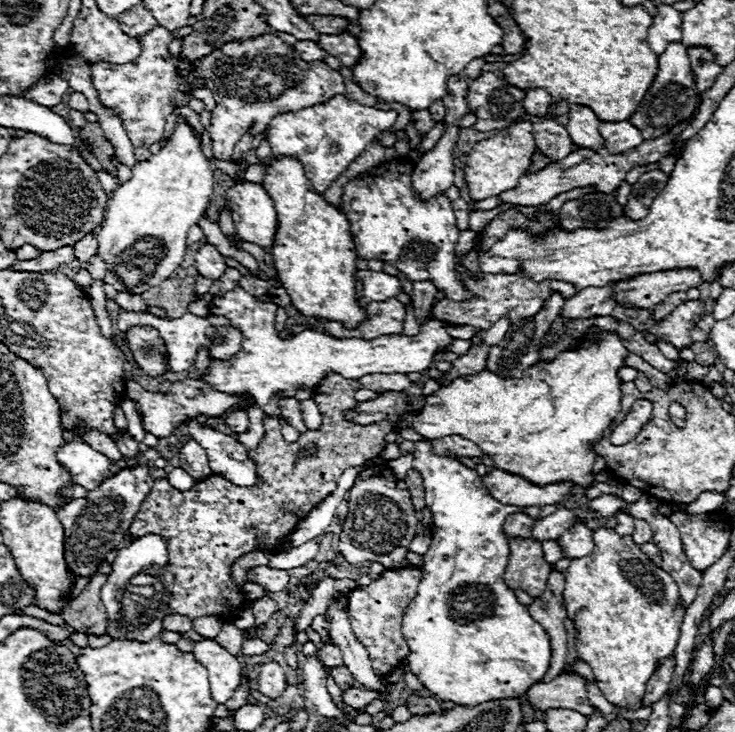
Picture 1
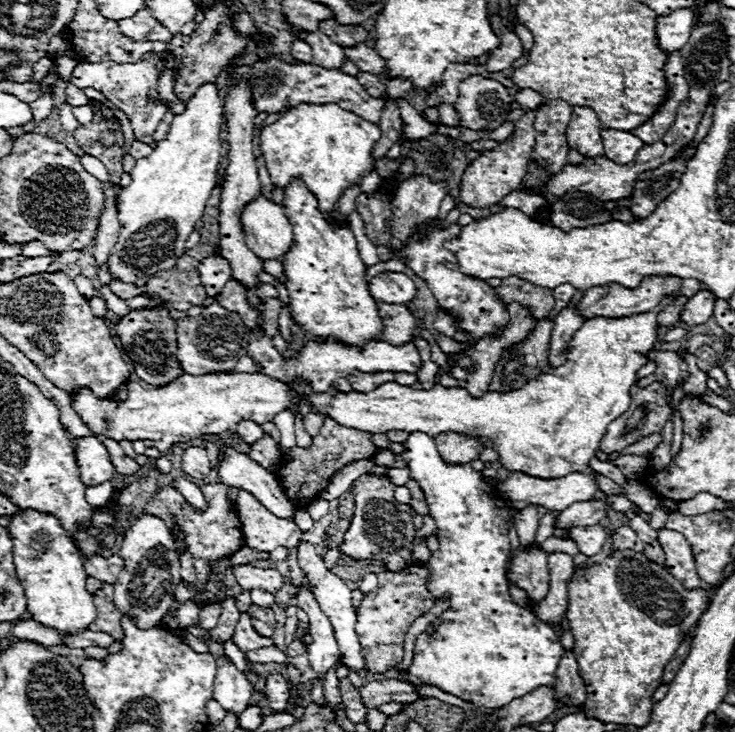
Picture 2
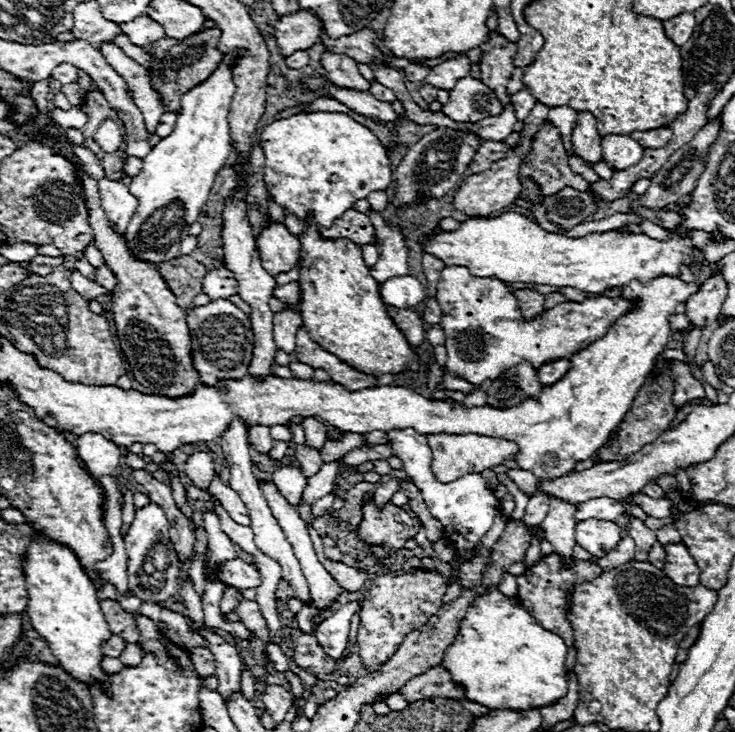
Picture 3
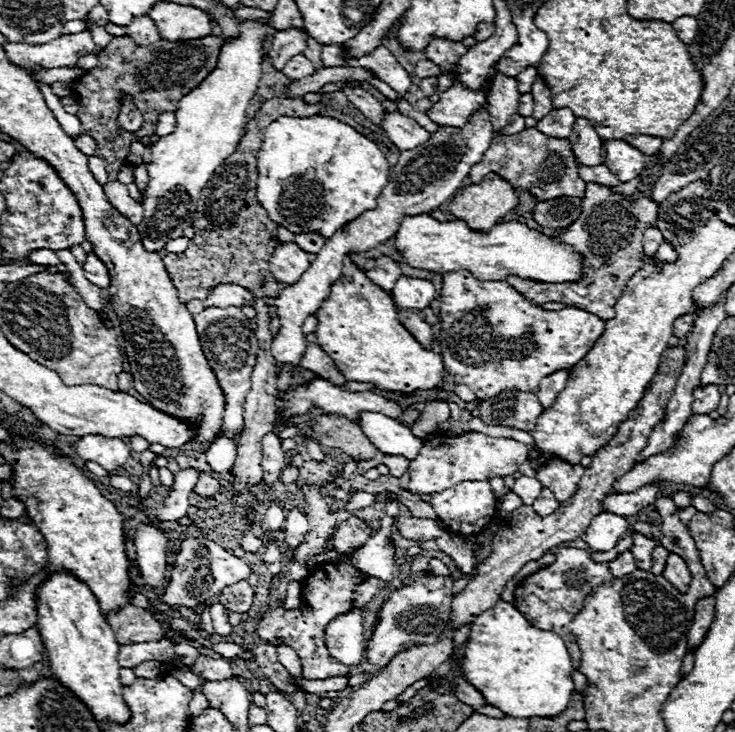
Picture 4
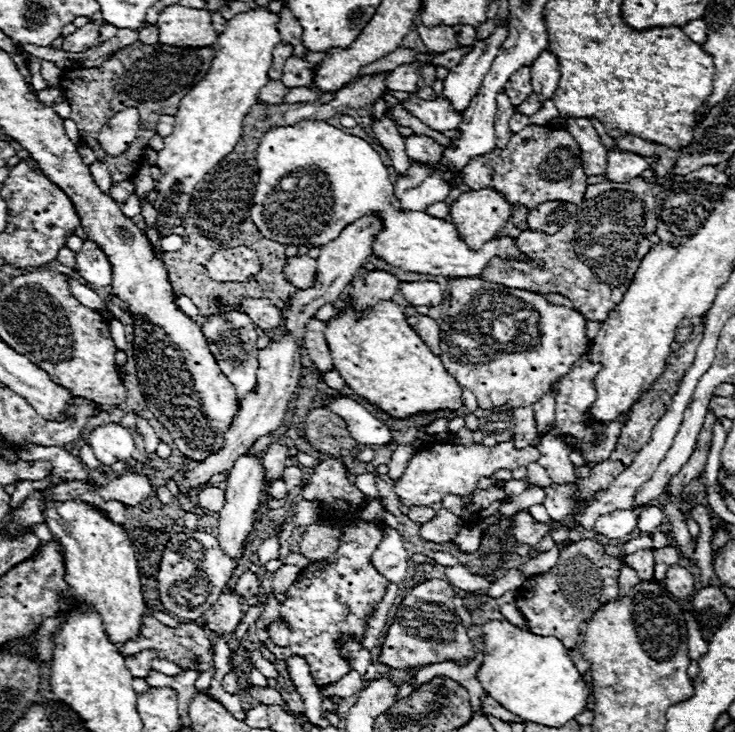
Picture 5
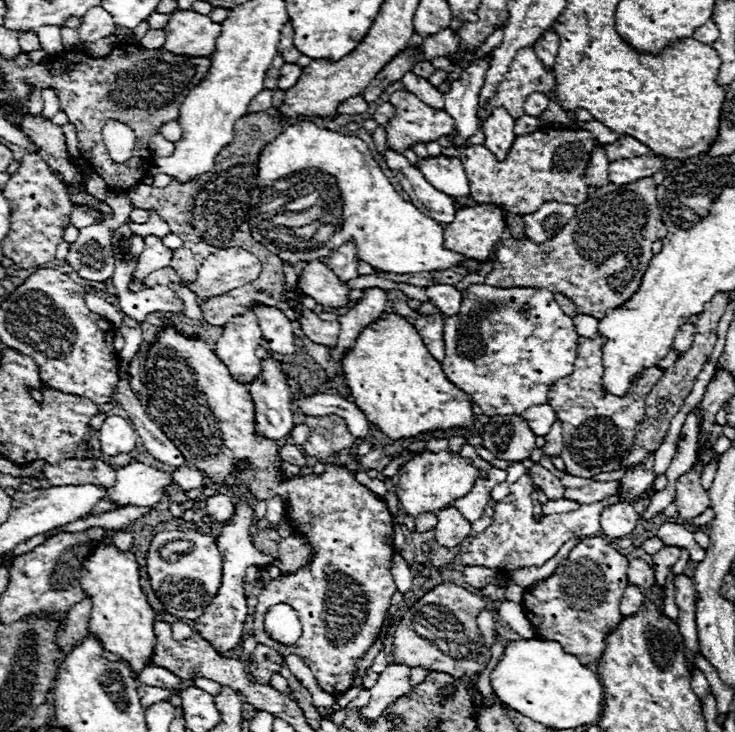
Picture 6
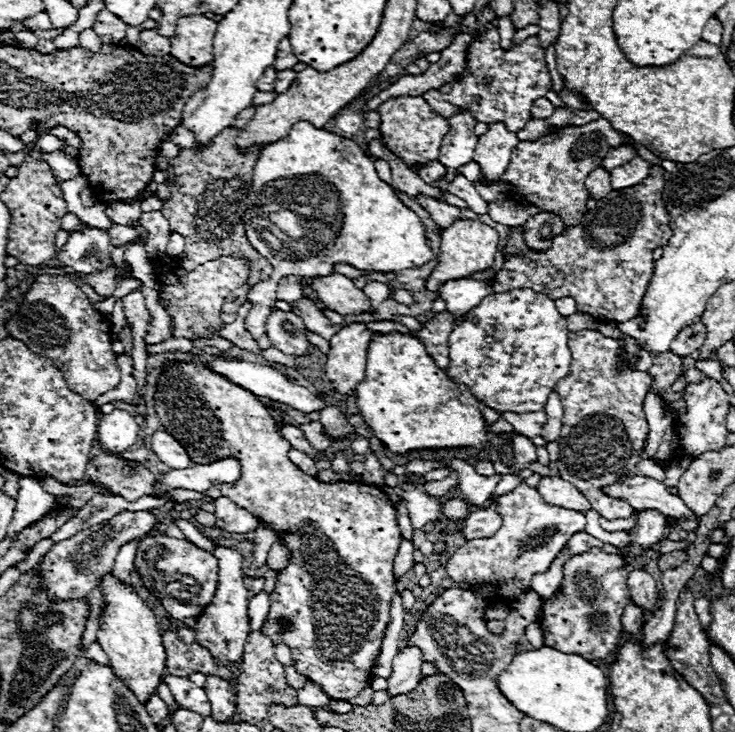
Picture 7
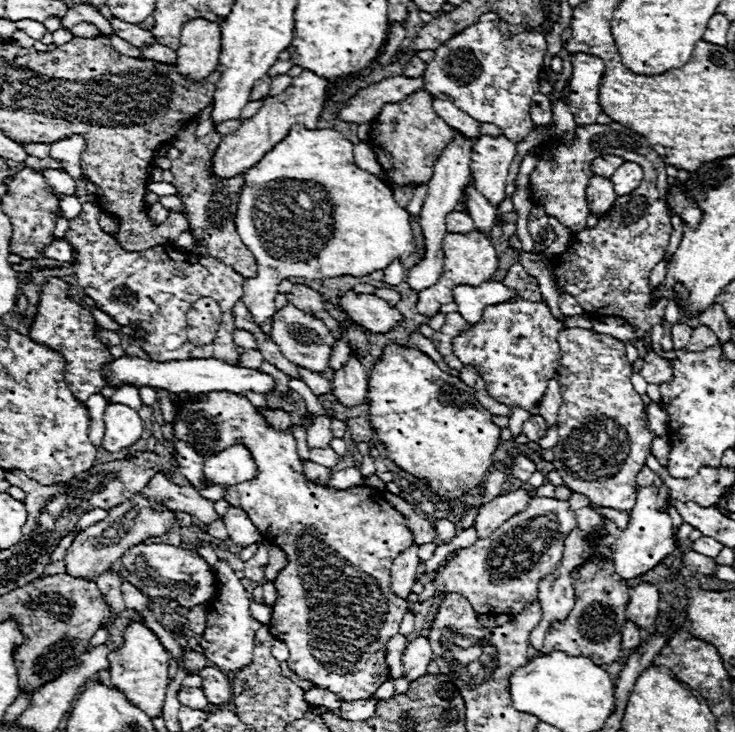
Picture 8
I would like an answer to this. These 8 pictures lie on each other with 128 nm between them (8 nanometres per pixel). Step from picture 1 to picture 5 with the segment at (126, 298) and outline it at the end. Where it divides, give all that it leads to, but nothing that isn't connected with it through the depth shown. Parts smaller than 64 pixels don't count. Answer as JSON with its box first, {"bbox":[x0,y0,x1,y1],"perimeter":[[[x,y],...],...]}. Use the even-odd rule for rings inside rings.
{"bbox":[76,240,112,288],"perimeter":[[[86,240],[82,250],[76,254],[76,264],[78,264],[78,272],[80,276],[94,284],[96,288],[100,286],[110,286],[112,282],[112,268],[110,268],[110,262],[106,258],[106,254],[102,254],[102,250]]]}

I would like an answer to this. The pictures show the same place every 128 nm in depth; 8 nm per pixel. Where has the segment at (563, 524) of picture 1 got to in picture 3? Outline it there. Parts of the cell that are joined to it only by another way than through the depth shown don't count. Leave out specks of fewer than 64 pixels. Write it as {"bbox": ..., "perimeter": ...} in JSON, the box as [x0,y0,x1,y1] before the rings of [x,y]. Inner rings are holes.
{"bbox":[574,498,626,522],"perimeter":[[[594,498],[588,502],[578,504],[574,518],[576,522],[588,520],[588,518],[598,518],[598,520],[614,520],[616,516],[620,516],[626,510],[626,504],[620,500],[612,500],[612,498]]]}

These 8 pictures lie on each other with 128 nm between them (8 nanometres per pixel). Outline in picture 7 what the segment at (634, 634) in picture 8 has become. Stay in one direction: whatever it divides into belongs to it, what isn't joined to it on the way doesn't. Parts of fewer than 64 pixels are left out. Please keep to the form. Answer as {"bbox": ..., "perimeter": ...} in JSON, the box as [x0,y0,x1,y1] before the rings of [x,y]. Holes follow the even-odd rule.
{"bbox":[622,600,644,634],"perimeter":[[[628,600],[628,604],[624,606],[624,614],[622,614],[624,632],[636,634],[642,628],[642,616],[644,616],[644,612],[632,600]]]}

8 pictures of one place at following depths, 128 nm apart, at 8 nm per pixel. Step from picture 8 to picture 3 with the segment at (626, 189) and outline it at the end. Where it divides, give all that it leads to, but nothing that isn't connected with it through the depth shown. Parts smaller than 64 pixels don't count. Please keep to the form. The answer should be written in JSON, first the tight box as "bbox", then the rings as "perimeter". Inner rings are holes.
{"bbox":[602,134,644,170],"perimeter":[[[606,134],[602,136],[602,160],[612,170],[626,170],[640,162],[644,148],[634,142],[630,136],[618,136],[618,134]]]}

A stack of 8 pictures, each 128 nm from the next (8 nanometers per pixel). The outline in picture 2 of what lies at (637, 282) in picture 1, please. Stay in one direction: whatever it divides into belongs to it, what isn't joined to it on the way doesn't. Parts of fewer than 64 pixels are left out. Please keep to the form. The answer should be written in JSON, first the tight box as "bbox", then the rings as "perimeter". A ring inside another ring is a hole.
{"bbox":[578,276,682,320],"perimeter":[[[652,276],[644,278],[638,288],[624,288],[624,286],[596,286],[584,292],[582,302],[578,304],[578,312],[584,314],[586,320],[594,316],[608,316],[608,318],[622,318],[622,316],[632,316],[632,314],[642,314],[650,312],[658,306],[662,296],[670,294],[680,294],[682,288],[682,278],[674,276]]]}

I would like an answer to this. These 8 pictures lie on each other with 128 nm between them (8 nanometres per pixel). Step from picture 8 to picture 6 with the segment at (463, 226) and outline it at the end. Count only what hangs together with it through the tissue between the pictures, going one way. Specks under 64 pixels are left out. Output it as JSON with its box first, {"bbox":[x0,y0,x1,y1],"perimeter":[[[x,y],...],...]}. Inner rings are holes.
{"bbox":[384,148,456,224],"perimeter":[[[386,148],[384,156],[386,156],[388,168],[394,172],[394,176],[402,184],[404,192],[410,196],[412,204],[418,210],[422,210],[426,216],[430,216],[442,224],[450,224],[454,220],[456,204],[448,194],[442,194],[440,190],[430,186],[424,180],[424,176],[420,174],[420,170],[414,168],[404,154],[398,154],[396,150]]]}

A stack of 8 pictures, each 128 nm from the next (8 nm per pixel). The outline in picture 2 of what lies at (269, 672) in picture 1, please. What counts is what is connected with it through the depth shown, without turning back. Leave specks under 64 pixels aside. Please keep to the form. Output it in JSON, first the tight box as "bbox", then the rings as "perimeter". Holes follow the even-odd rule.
{"bbox":[264,674,290,712],"perimeter":[[[270,674],[266,678],[264,694],[270,702],[270,708],[276,712],[282,712],[286,708],[288,696],[290,696],[290,684],[286,682],[286,678],[282,674]]]}

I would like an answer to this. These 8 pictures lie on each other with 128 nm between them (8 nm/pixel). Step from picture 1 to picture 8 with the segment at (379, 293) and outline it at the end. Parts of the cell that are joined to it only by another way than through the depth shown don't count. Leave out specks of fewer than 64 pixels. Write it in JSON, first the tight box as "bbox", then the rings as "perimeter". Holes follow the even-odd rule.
{"bbox":[454,282,516,324],"perimeter":[[[484,282],[482,286],[456,286],[454,288],[454,302],[458,306],[458,312],[470,324],[476,324],[482,318],[482,312],[486,306],[510,300],[514,296],[516,292],[506,288],[502,282]]]}

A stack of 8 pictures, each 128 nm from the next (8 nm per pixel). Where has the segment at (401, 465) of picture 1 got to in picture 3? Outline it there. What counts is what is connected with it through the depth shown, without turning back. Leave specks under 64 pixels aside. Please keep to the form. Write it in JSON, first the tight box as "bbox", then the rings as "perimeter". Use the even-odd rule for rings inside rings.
{"bbox":[376,478,404,506],"perimeter":[[[394,478],[394,480],[390,480],[390,482],[384,482],[384,484],[380,484],[378,488],[376,488],[376,502],[378,502],[378,506],[384,506],[390,498],[392,498],[392,494],[394,492],[398,492],[398,488],[404,484],[404,480],[398,480],[398,478]]]}

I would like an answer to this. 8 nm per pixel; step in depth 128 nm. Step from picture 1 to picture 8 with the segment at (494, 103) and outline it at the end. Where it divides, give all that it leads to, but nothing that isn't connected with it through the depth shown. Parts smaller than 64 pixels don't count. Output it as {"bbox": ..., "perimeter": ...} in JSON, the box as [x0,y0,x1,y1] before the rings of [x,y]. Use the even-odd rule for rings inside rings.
{"bbox":[370,90,454,188],"perimeter":[[[418,90],[402,102],[382,106],[382,112],[378,114],[376,122],[372,122],[370,130],[370,146],[376,152],[380,166],[388,174],[388,184],[392,188],[408,182],[428,182],[434,170],[432,164],[446,148],[450,138],[454,138],[454,130],[434,112],[432,96],[426,90]],[[428,158],[432,158],[432,162],[428,162]]]}

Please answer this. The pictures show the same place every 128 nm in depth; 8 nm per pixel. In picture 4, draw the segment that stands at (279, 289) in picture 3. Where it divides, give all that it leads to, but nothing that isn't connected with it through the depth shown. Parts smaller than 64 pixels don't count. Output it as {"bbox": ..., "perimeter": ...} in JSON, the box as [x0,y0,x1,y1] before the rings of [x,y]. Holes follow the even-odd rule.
{"bbox":[270,108,494,366],"perimeter":[[[482,108],[478,110],[478,114],[470,116],[470,122],[466,122],[462,130],[454,130],[452,126],[440,126],[440,130],[432,132],[424,144],[412,150],[404,150],[400,154],[400,160],[390,174],[390,182],[378,196],[378,206],[352,220],[346,226],[346,232],[338,230],[334,238],[330,238],[316,254],[310,270],[306,270],[306,274],[302,274],[298,282],[284,286],[278,298],[270,300],[270,304],[276,306],[276,314],[280,316],[280,332],[272,342],[272,356],[276,358],[278,366],[286,362],[298,364],[302,350],[306,348],[302,322],[306,316],[314,314],[320,308],[322,300],[330,294],[330,286],[340,278],[344,254],[364,252],[378,246],[380,242],[386,242],[390,236],[394,236],[404,216],[428,214],[430,210],[452,198],[464,186],[464,178],[468,176],[470,168],[482,160],[492,138],[494,130],[490,124],[490,114],[486,112],[486,108]]]}

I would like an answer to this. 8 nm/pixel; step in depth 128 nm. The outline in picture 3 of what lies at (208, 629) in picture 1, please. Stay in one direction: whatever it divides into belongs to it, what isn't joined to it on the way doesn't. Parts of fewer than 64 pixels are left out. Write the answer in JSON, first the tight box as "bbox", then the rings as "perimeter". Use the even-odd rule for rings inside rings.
{"bbox":[220,588,242,614],"perimeter":[[[228,588],[226,592],[224,592],[224,596],[222,596],[222,602],[220,602],[220,610],[222,610],[222,614],[228,614],[228,612],[232,612],[234,608],[236,608],[236,604],[238,604],[238,598],[242,596],[242,590],[238,590],[238,588]]]}

